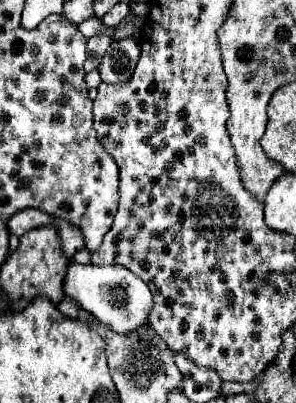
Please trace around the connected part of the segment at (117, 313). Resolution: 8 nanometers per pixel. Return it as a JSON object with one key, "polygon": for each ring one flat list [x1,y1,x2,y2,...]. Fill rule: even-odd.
{"polygon":[[69,263,67,275,63,279,63,291,69,299,79,303,79,307,89,311,99,323,109,325,117,333,133,331,139,325,147,323,147,309,151,309,151,291,123,265]]}

